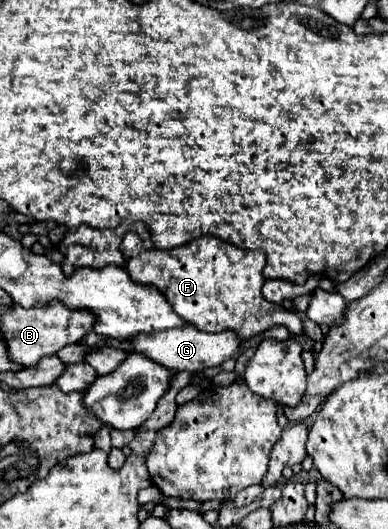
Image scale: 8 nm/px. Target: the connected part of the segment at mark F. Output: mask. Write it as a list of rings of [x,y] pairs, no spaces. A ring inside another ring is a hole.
[[[127,233],[119,249],[125,257],[125,269],[131,279],[155,287],[173,311],[199,331],[235,331],[241,341],[249,341],[277,325],[285,325],[291,335],[303,333],[303,323],[295,313],[261,295],[265,283],[261,275],[265,257],[259,251],[239,249],[227,241],[219,241],[217,237],[199,237],[199,241],[191,241],[191,245],[181,245],[179,249],[169,251],[143,249],[143,243],[135,233]]]

